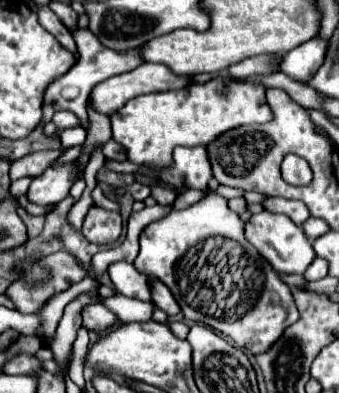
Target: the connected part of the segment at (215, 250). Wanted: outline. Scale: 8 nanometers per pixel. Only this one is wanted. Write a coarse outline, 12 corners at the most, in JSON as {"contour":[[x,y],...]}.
{"contour":[[211,189],[141,231],[137,271],[251,355],[291,287]]}

